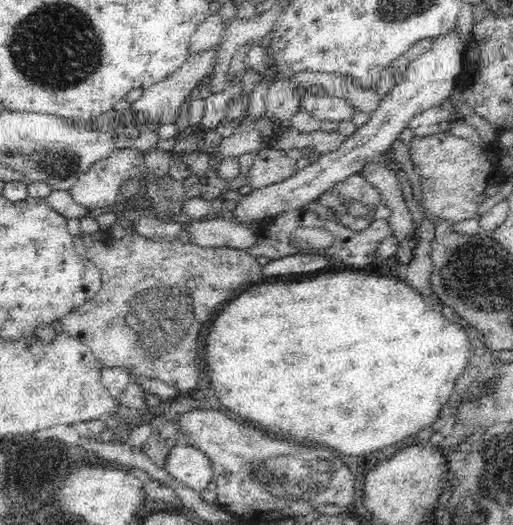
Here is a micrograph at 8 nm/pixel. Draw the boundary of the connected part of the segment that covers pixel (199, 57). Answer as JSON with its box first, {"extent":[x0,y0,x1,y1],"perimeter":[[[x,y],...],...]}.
{"extent":[128,44,220,125],"perimeter":[[[216,44],[208,51],[203,51],[202,53],[189,57],[187,61],[179,67],[176,73],[169,75],[164,81],[159,81],[159,83],[155,85],[151,85],[149,89],[143,92],[143,95],[141,95],[137,101],[128,106],[130,106],[133,111],[143,111],[147,113],[147,116],[155,123],[162,125],[177,124],[184,116],[181,104],[203,79],[210,77],[211,73],[213,73],[220,50],[220,44]]]}

